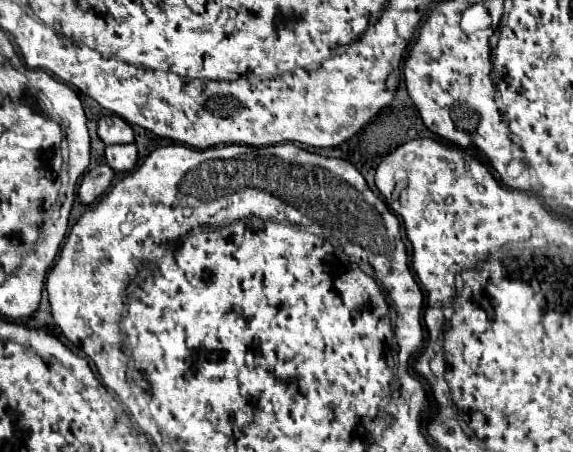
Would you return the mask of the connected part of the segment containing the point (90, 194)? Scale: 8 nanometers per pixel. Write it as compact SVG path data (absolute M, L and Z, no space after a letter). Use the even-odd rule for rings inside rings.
M97 165L95 169L91 169L81 185L79 185L79 191L77 191L77 197L79 197L79 203L81 205L91 205L97 197L101 197L103 193L107 193L107 189L111 187L111 181L113 181L115 173L111 171L109 165Z

